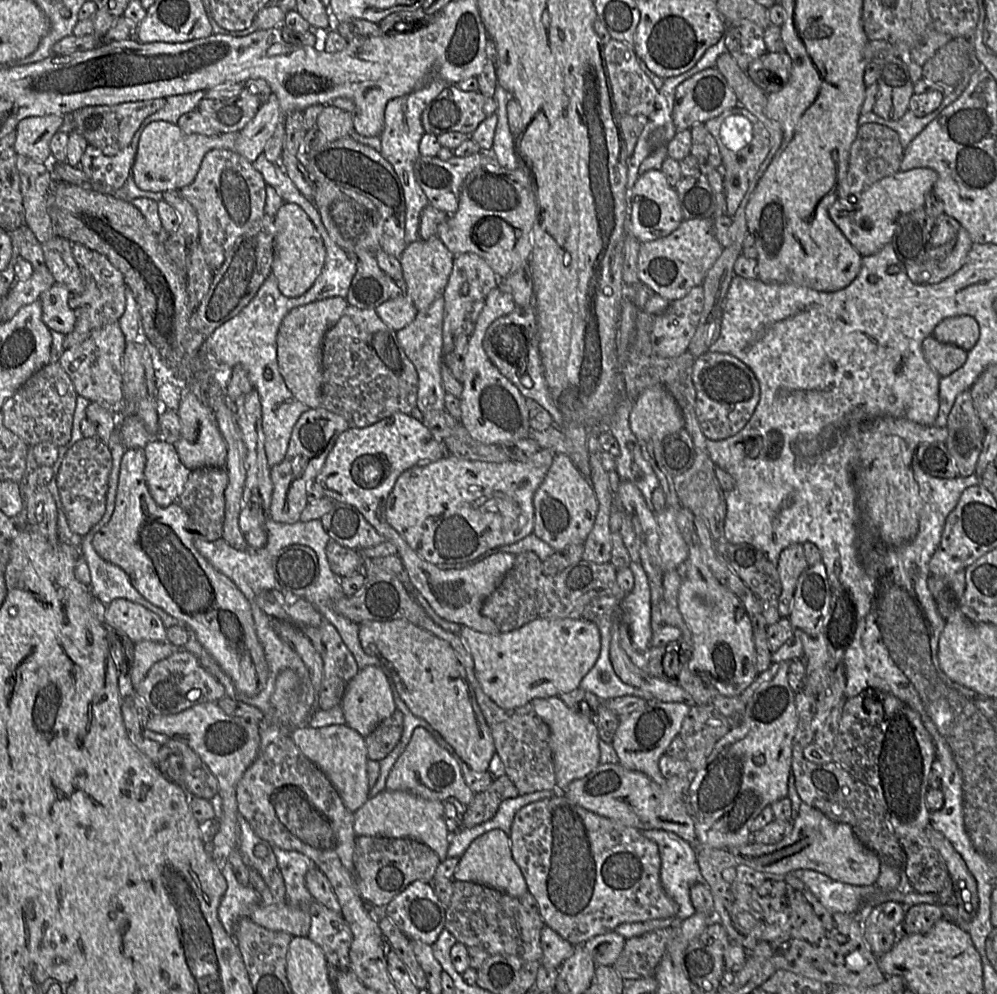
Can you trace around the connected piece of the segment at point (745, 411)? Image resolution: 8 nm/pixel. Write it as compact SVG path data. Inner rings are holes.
M708 351L699 356L695 359L692 380L696 390L697 420L710 440L723 440L741 431L760 400L760 385L754 372L731 354Z

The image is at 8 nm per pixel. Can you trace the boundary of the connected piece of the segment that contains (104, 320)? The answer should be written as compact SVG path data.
M76 243L72 244L72 254L82 275L84 291L80 295L80 306L75 310L74 329L64 336L64 350L85 341L93 331L119 321L126 307L126 284L123 276L104 255Z

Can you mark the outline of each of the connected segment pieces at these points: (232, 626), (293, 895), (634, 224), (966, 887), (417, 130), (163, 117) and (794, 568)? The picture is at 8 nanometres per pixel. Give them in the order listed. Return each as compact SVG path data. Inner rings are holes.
M130 448L124 453L114 512L108 524L94 535L93 546L100 557L129 575L131 584L146 600L191 628L201 645L231 678L240 693L254 696L264 688L269 670L263 647L256 634L251 604L235 583L216 570L197 550L191 519L178 501L167 507L161 507L155 502L146 483L145 466L144 449Z
M272 846L278 868L285 884L285 902L292 907L307 907L312 896L305 883L306 873L315 867L315 863L306 855L297 851L284 850Z
M651 169L640 175L631 190L628 214L625 220L626 235L634 235L641 243L653 241L672 233L683 220L678 193L676 189L668 183L662 170Z
M930 823L926 827L926 836L944 861L957 899L959 914L964 920L970 921L977 913L979 906L975 878L951 842Z
M435 79L428 85L409 93L391 99L385 108L383 130L380 135L380 153L393 166L401 183L405 203L405 241L410 244L419 239L419 224L421 211L429 204L429 200L418 184L414 175L414 163L419 157L419 144L425 133L421 117L424 108L450 84L441 79Z
M198 90L192 93L173 95L166 98L165 106L150 115L139 126L134 136L141 136L144 129L153 122L165 121L177 124L179 118L192 110L198 108L199 103L206 97L206 91Z
M791 544L780 554L777 571L782 586L778 600L778 612L781 618L789 616L797 580L808 566L803 544Z

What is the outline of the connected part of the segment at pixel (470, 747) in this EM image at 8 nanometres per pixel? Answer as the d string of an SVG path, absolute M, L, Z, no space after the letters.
M406 619L363 622L359 624L358 637L363 651L379 659L378 666L386 674L393 693L399 696L414 716L429 724L437 743L455 758L466 784L471 779L469 772L489 771L490 761L496 754L494 740L477 703L475 691L467 682L465 669L451 645Z

